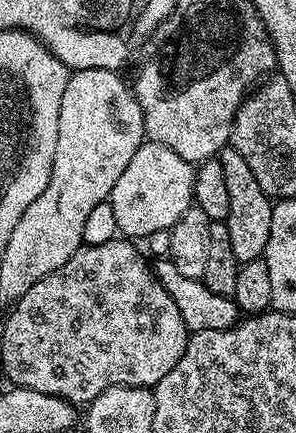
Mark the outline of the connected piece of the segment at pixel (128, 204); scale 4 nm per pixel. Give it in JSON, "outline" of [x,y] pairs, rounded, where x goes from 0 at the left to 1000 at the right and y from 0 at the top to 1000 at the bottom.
{"outline":[[[490,323],[466,349],[453,349],[453,367],[439,367],[399,423],[385,423],[372,462],[385,478],[395,531],[432,552],[514,547],[524,538],[551,540],[581,531],[601,506],[615,506],[615,497],[652,480],[659,420],[662,390],[652,374],[615,367],[615,358],[574,349],[574,339]]]}

